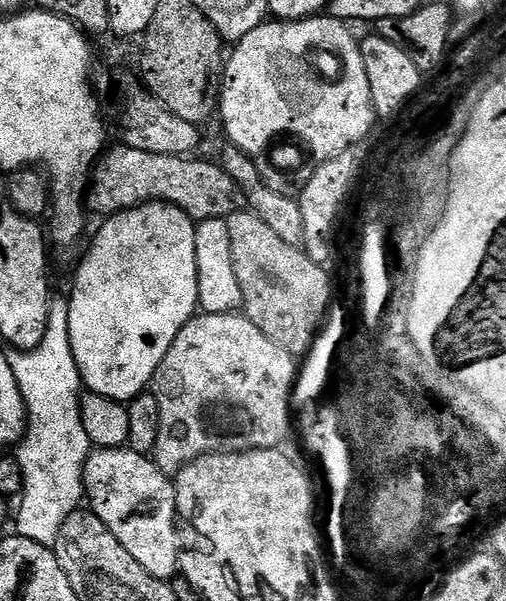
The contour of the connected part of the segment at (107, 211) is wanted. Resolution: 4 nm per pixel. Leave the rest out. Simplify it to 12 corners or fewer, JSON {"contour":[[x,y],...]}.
{"contour":[[113,145],[85,189],[88,214],[166,201],[198,223],[240,212],[214,160]]}

